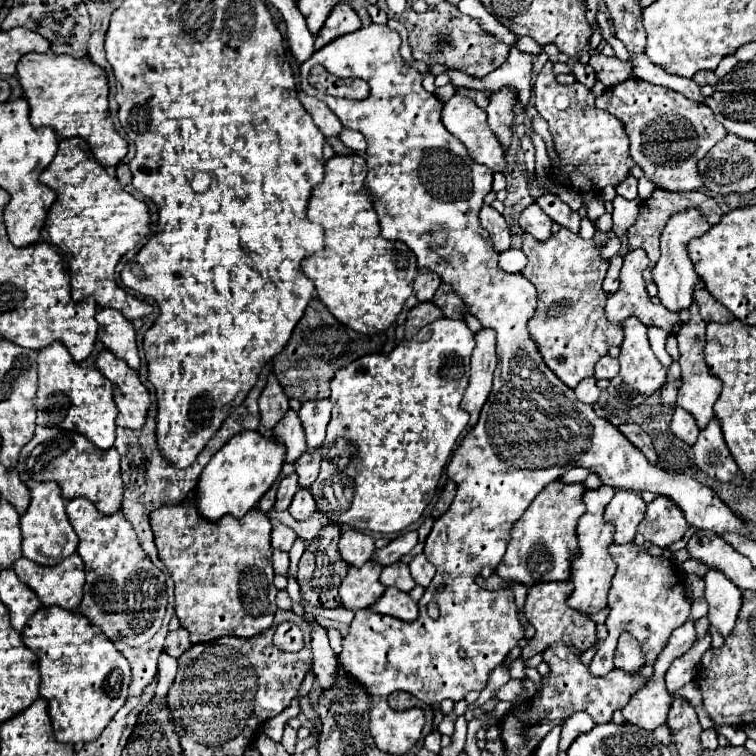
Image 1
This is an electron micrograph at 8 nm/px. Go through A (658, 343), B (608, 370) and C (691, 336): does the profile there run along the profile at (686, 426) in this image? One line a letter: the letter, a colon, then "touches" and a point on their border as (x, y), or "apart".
A: apart
B: apart
C: touches (690, 414)

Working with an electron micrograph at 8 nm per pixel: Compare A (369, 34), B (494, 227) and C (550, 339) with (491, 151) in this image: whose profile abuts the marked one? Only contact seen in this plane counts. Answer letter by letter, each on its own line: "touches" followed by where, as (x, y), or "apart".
A: touches (462, 142)
B: apart
C: apart

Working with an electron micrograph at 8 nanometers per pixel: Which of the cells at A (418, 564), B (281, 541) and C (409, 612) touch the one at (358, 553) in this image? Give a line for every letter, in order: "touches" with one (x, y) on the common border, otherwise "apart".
A: apart
B: apart
C: apart

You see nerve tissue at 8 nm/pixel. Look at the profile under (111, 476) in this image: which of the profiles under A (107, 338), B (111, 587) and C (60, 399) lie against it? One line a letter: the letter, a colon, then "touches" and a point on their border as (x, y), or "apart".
A: apart
B: touches (93, 505)
C: touches (79, 433)

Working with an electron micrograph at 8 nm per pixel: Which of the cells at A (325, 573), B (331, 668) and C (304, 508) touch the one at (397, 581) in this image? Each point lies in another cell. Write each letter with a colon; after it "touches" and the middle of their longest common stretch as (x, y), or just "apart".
A: apart
B: apart
C: apart

